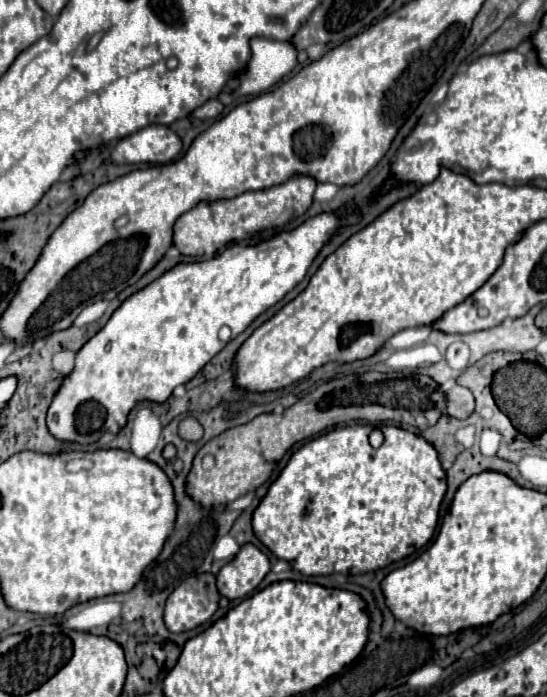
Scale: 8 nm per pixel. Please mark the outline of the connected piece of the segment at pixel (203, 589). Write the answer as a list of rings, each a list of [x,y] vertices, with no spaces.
[[[214,574],[190,576],[168,596],[164,624],[170,632],[192,630],[216,612],[218,600]]]

